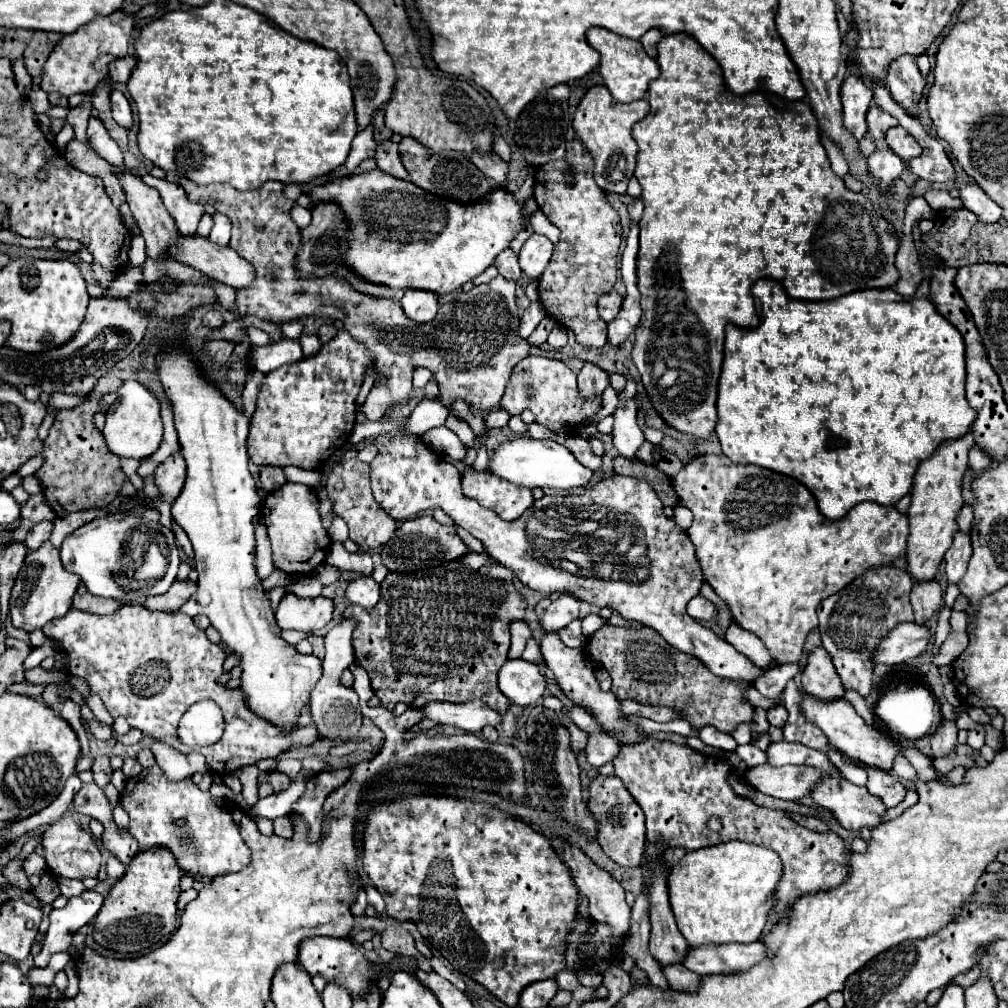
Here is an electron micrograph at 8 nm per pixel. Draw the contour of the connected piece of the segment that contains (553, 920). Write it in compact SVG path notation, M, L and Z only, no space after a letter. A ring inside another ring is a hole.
M410 797L410 799L386 801L386 803L374 807L374 811L366 819L364 861L362 861L362 865L364 865L364 871L368 873L368 877L372 879L374 887L382 891L382 897L386 901L386 909L388 909L390 917L394 917L398 921L414 921L418 931L422 933L422 937L434 949L440 949L440 955L446 957L456 971L466 973L468 977L472 977L474 981L484 985L490 993L494 993L506 1005L516 1005L520 991L528 983L534 983L534 981L540 981L540 979L550 979L560 969L566 967L564 965L564 955L562 955L564 953L564 943L566 943L568 933L572 929L572 921L576 919L576 913L578 913L578 889L574 885L572 873L568 873L568 867L564 865L560 855L552 847L550 837L534 831L530 825L526 825L524 821L520 821L520 819L516 819L516 817L504 813L504 811L500 811L496 807L490 807L488 803L474 801L474 799L454 799L454 797ZM406 889L438 889L440 895L450 897L448 903L454 905L454 907L448 907L446 913L420 913L420 897L426 897L426 895L412 895Z

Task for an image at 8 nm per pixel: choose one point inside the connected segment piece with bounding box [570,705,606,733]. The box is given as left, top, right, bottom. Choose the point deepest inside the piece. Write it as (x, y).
(578, 715)

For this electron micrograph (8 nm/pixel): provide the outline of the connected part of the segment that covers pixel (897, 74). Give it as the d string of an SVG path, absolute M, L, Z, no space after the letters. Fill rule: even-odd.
M904 55L892 61L892 65L888 65L886 87L892 93L892 97L912 115L916 115L916 103L922 97L924 85L926 81L912 57Z

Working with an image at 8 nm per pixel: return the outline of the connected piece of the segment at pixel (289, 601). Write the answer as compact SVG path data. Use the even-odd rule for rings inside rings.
M286 593L278 603L276 619L282 629L298 629L298 631L318 631L330 623L334 611L334 603L328 597L298 597L294 593Z

